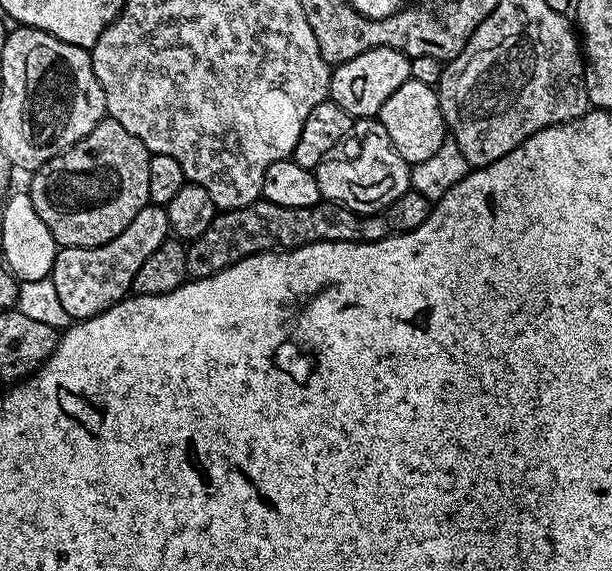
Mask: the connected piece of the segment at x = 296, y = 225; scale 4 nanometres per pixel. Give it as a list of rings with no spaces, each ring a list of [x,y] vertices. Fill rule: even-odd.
[[[411,188],[402,196],[398,196],[398,200],[387,210],[375,214],[359,214],[350,208],[339,206],[337,202],[327,200],[321,200],[310,208],[282,208],[282,204],[257,200],[245,206],[239,206],[237,210],[217,213],[216,218],[210,220],[210,228],[206,228],[202,236],[191,239],[187,243],[186,272],[189,279],[214,276],[214,272],[222,272],[222,268],[234,264],[238,258],[245,258],[251,254],[265,254],[267,250],[293,250],[315,242],[377,242],[390,237],[391,234],[410,232],[418,228],[418,224],[426,224],[432,208],[433,203],[430,199]]]

